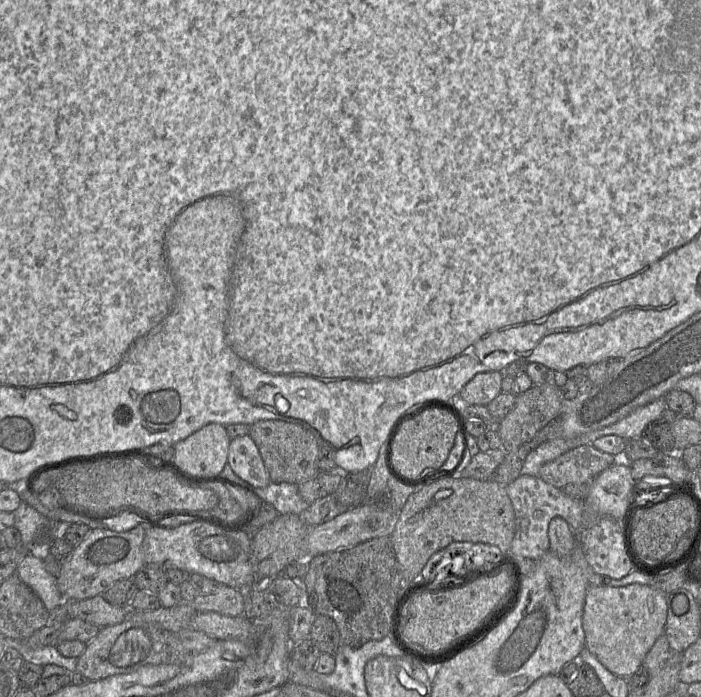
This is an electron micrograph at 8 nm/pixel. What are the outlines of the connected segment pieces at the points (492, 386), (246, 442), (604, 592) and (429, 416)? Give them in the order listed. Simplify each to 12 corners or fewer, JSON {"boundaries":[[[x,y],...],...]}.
{"boundaries":[[[500,371],[479,372],[462,388],[460,405],[487,406],[502,392]],[[248,434],[231,439],[227,463],[253,487],[271,482]],[[589,586],[585,647],[629,678],[664,634],[667,594]],[[429,409],[406,421],[392,462],[418,479],[443,469],[457,433],[453,415]]]}

